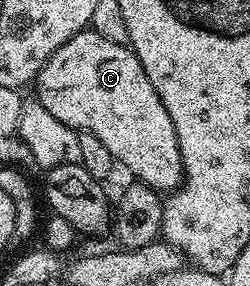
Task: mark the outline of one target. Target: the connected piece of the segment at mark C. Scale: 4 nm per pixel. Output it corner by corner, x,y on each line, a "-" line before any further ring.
91,28
76,33
46,64
40,69
38,101
50,116
62,120
71,130
93,134
106,144
110,156
132,173
137,182
144,182
159,192
171,192
183,183
184,165
178,148
178,136
174,132
174,124
170,120
170,112
166,112
166,104
158,100
158,92
154,92
154,84
150,84
150,76
146,76
146,68
138,60
131,46
114,44
114,40
106,40
106,36
98,36

